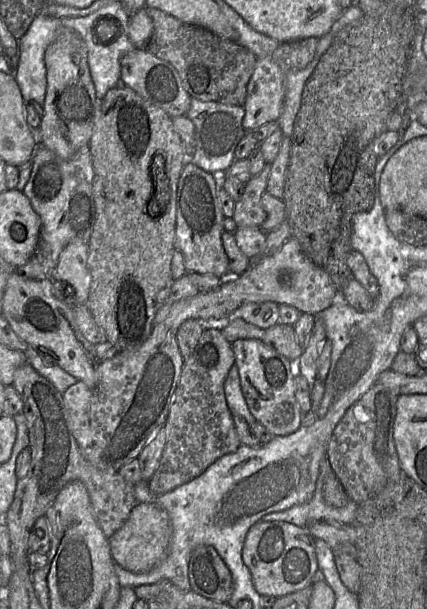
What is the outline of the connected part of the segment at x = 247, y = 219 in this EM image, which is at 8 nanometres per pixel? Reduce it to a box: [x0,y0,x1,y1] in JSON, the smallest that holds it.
[232,163,271,228]

